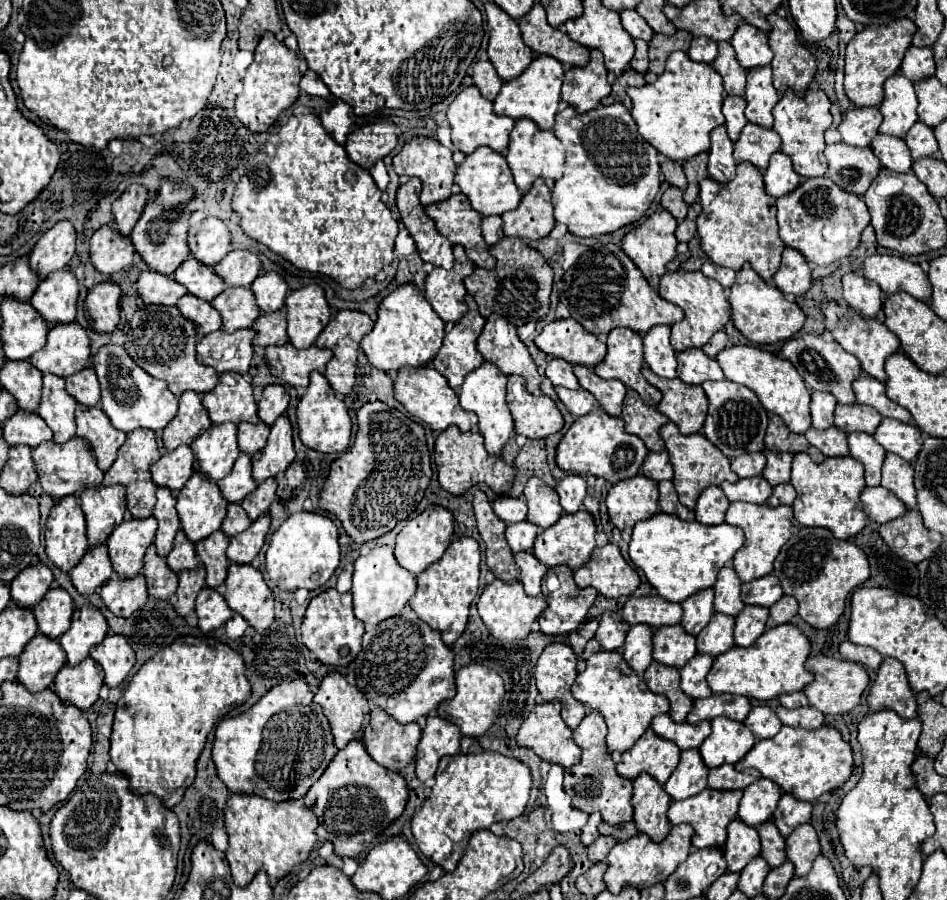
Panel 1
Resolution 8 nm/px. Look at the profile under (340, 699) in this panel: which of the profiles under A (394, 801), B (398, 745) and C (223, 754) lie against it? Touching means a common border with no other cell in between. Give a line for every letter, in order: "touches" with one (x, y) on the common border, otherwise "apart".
A: touches (349, 742)
B: touches (366, 725)
C: touches (325, 717)

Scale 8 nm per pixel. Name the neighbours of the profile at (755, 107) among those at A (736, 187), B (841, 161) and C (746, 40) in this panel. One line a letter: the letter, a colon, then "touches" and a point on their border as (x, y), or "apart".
A: apart
B: apart
C: touches (758, 65)

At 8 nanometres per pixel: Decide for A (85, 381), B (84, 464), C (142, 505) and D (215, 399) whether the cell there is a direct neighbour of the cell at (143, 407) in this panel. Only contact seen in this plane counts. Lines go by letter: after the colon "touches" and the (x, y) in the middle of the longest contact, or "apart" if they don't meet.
A: touches (99, 384)
B: apart
C: touches (140, 428)
D: apart

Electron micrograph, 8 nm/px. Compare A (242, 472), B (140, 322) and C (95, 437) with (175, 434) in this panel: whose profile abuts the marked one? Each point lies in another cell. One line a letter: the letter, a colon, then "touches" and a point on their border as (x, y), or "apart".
A: apart
B: touches (192, 390)
C: apart

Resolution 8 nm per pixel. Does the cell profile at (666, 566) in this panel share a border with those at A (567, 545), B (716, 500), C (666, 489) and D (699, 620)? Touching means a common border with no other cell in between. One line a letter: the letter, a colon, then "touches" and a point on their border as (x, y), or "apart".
A: apart
B: touches (708, 524)
C: touches (676, 516)
D: touches (696, 592)

